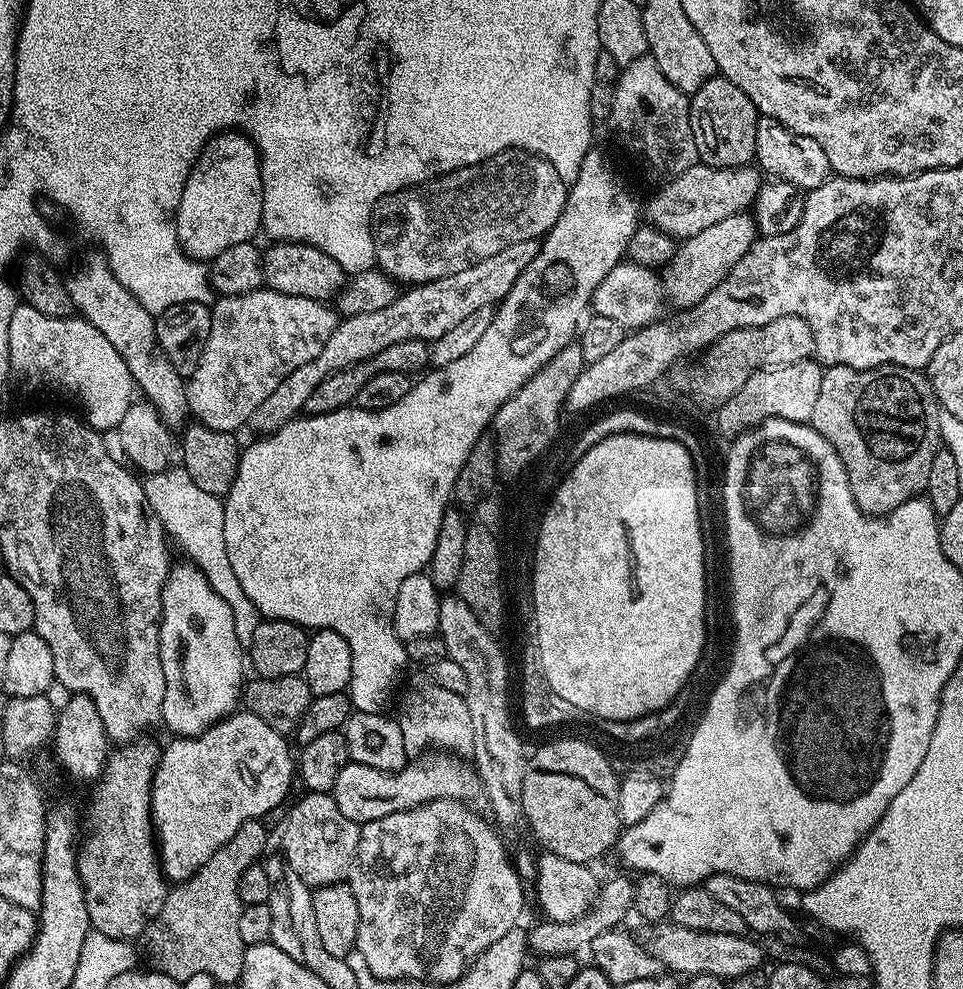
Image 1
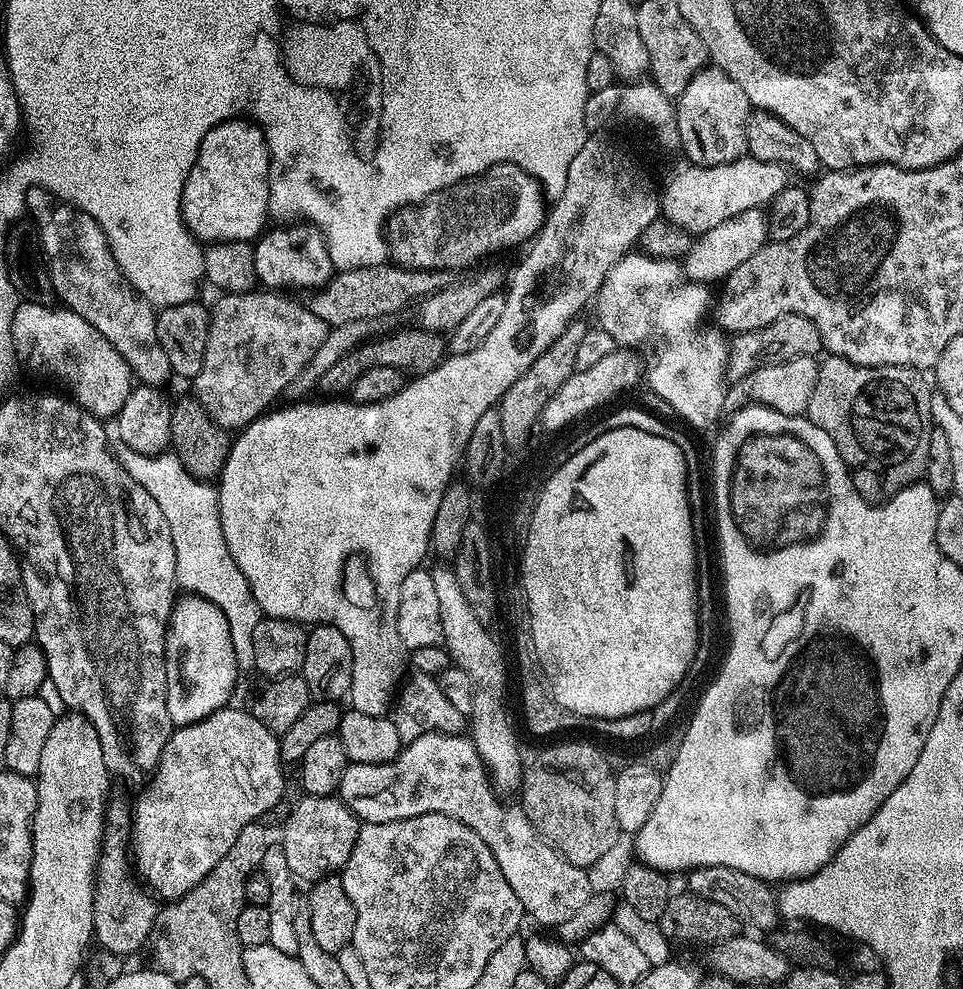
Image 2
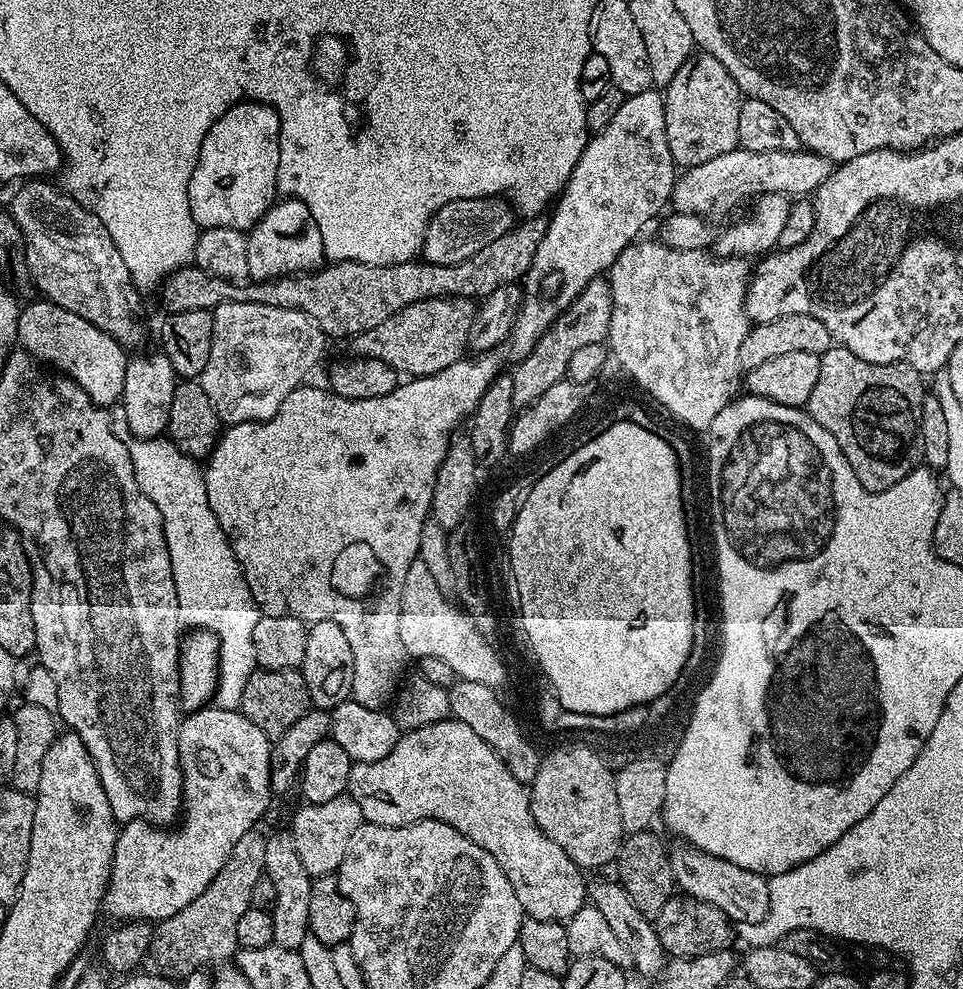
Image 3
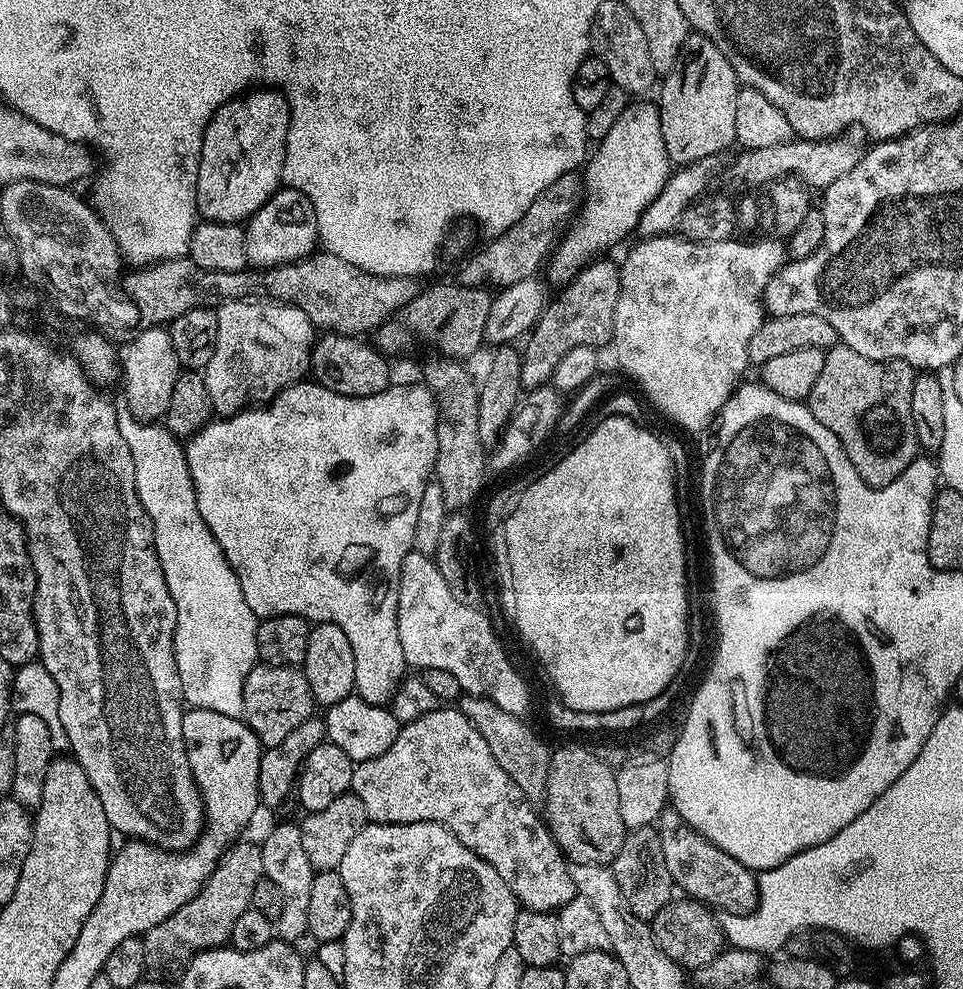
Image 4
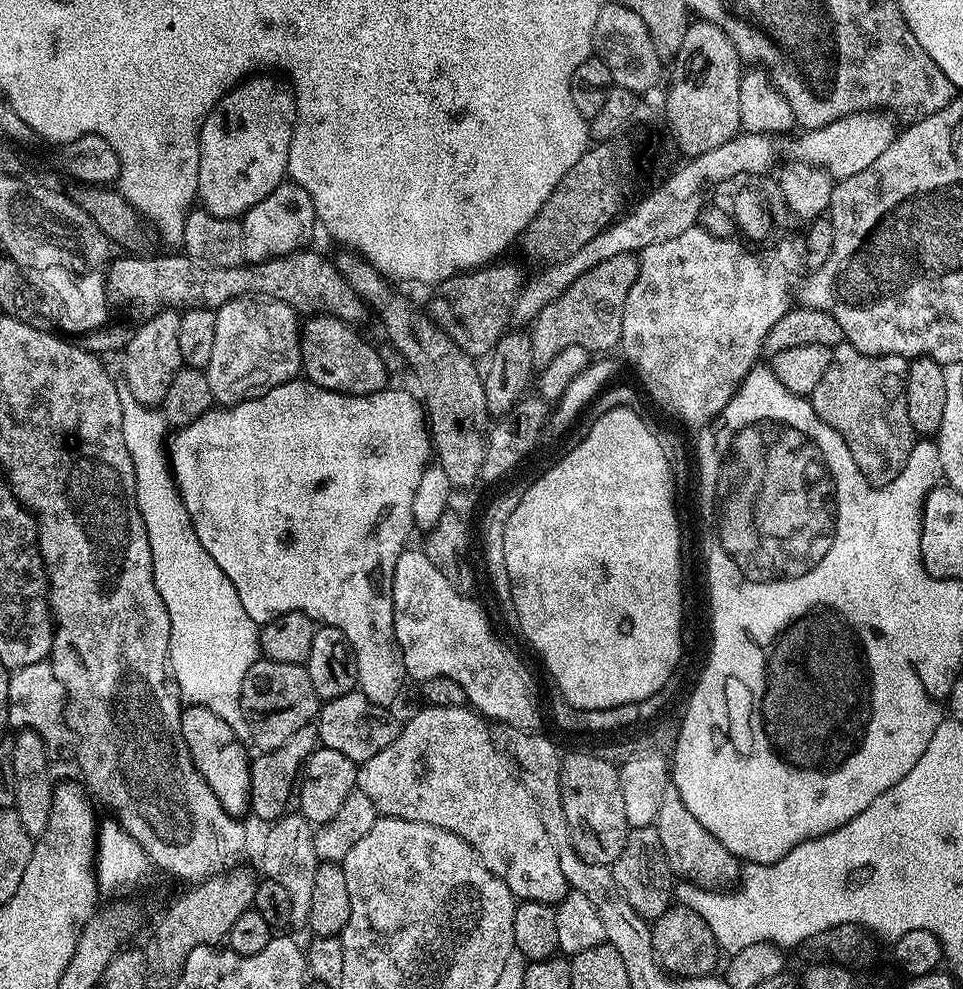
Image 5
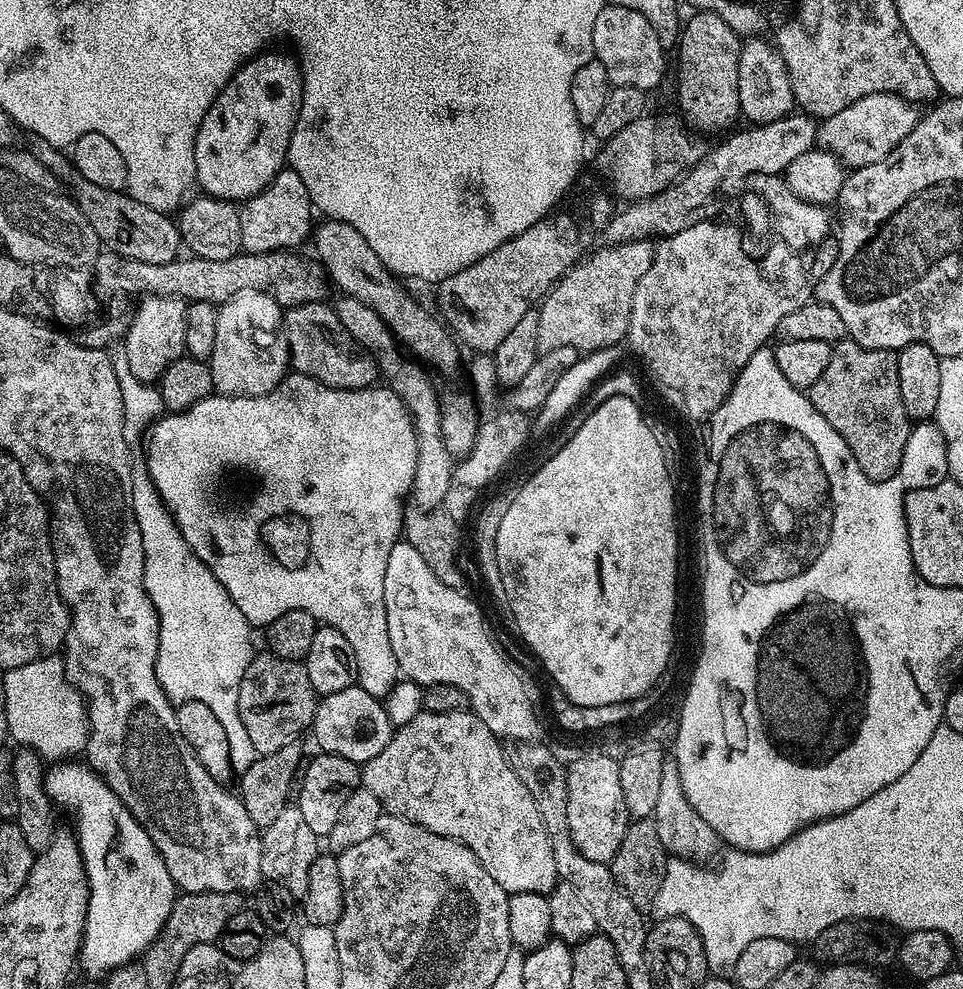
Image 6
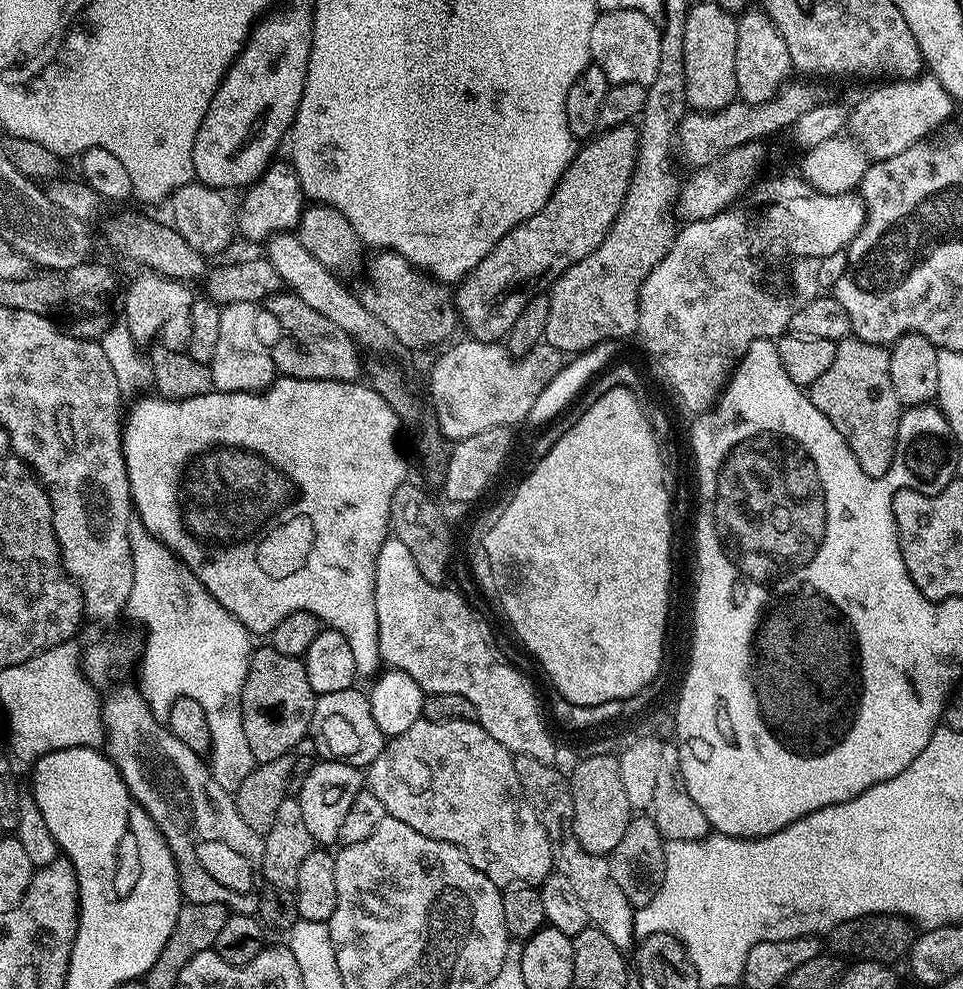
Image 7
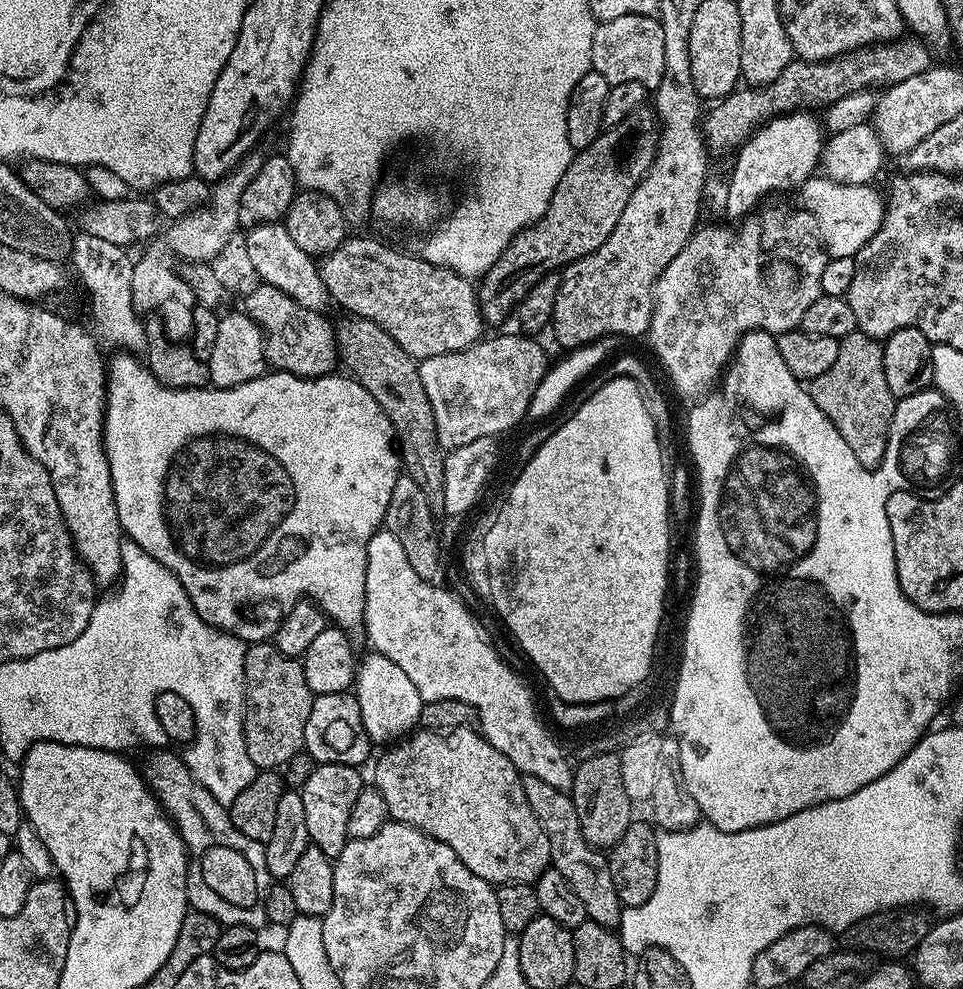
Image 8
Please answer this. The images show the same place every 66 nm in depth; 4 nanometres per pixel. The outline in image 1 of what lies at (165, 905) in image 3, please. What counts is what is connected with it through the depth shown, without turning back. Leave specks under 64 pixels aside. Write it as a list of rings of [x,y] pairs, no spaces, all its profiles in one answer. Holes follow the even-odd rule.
[[[237,710],[231,716],[226,716],[214,726],[207,728],[202,734],[177,736],[169,739],[168,745],[166,743],[163,745],[160,761],[152,779],[152,827],[158,841],[160,866],[169,881],[179,882],[191,878],[203,864],[210,862],[210,858],[219,848],[226,846],[226,842],[230,842],[230,838],[238,834],[238,826],[242,826],[242,822],[264,818],[267,812],[274,811],[287,798],[288,791],[292,788],[292,780],[294,784],[294,752],[288,749],[288,744],[284,740],[287,740],[285,733],[274,730],[274,726],[266,726],[266,722],[262,722],[262,718],[258,718],[253,712]]]

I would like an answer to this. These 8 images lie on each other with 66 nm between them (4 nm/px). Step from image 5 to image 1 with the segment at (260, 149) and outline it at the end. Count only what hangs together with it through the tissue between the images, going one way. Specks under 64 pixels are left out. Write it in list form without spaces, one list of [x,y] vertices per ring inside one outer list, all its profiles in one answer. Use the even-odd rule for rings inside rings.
[[[225,130],[210,137],[194,162],[176,211],[180,248],[193,260],[211,262],[230,246],[255,241],[264,222],[264,187],[260,152],[248,135]]]

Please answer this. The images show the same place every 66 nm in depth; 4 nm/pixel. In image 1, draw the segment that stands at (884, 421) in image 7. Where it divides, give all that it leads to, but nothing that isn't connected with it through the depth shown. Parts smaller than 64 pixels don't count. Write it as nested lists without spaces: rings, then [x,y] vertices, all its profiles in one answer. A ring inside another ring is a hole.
[[[833,364],[824,368],[822,386],[818,389],[810,423],[822,438],[826,438],[826,442],[830,442],[830,446],[834,446],[838,458],[842,458],[850,490],[860,509],[869,516],[884,516],[924,492],[926,478],[930,478],[932,459],[942,446],[938,426],[941,410],[923,371],[897,364],[866,370]]]

